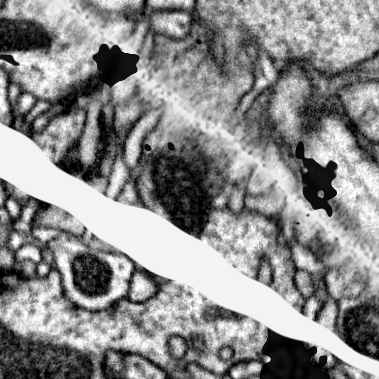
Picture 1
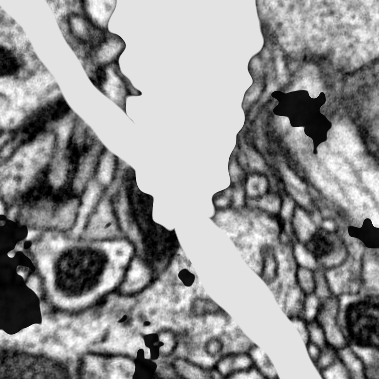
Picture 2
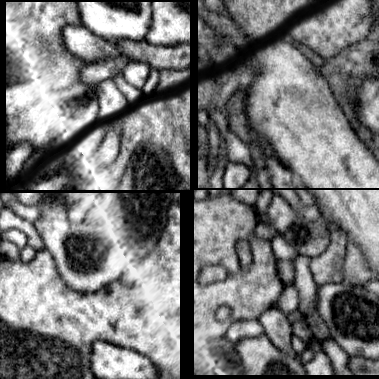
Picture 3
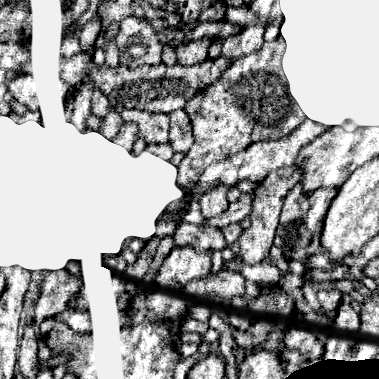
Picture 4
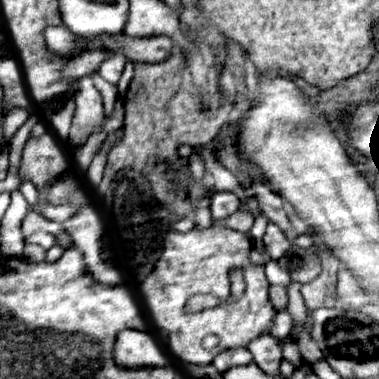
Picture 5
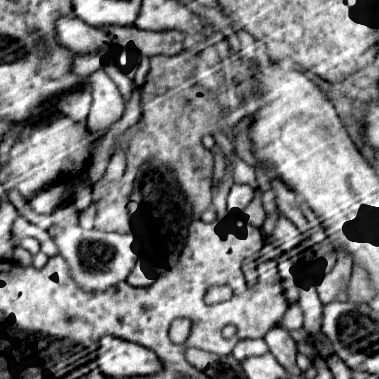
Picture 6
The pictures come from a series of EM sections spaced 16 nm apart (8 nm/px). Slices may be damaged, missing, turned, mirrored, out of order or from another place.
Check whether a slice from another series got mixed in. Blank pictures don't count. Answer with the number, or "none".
4

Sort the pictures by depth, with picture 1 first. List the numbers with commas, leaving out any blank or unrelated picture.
1, 2, 5, 3, 6

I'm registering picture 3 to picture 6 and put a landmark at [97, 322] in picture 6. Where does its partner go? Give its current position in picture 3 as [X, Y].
[89, 325]

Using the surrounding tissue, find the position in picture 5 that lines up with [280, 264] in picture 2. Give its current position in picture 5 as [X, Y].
[249, 284]

